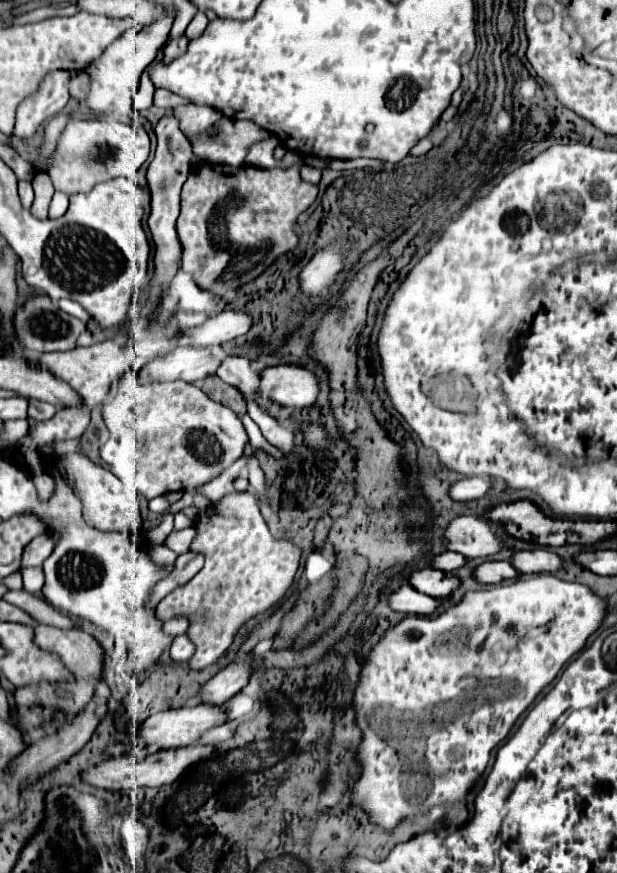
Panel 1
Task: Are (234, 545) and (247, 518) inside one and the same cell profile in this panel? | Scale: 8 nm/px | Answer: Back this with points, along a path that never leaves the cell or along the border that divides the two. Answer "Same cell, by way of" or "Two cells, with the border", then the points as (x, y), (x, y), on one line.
Same cell, by way of (239, 535)

